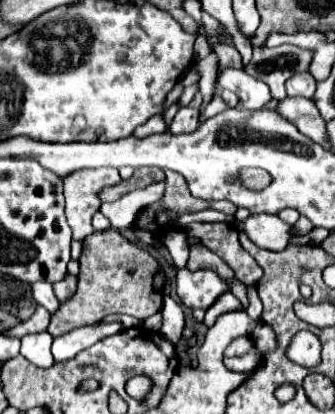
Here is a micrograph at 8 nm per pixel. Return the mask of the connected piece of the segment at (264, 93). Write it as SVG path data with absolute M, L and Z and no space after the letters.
M224 68L216 76L218 88L226 88L238 94L240 106L246 110L260 110L270 100L270 90L260 80L252 78L244 70Z

